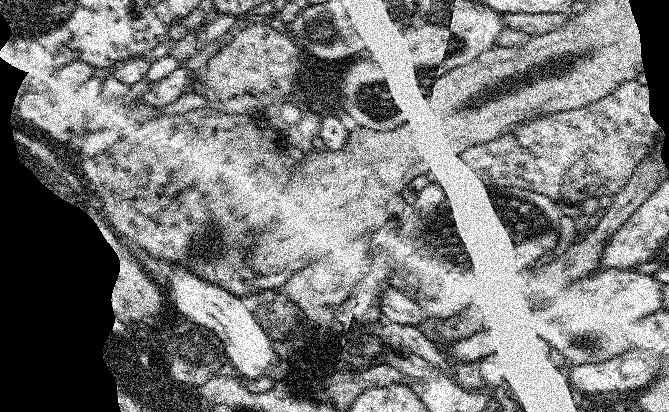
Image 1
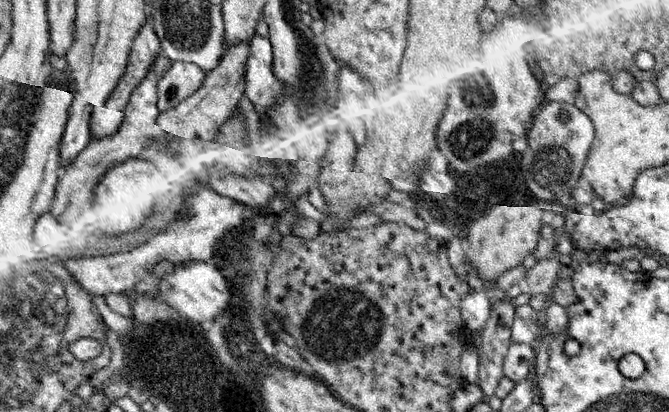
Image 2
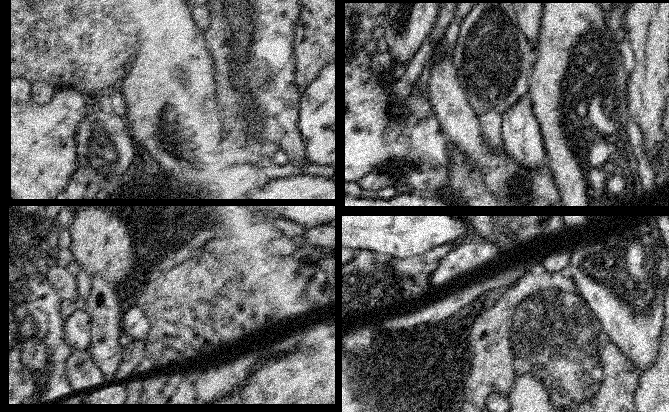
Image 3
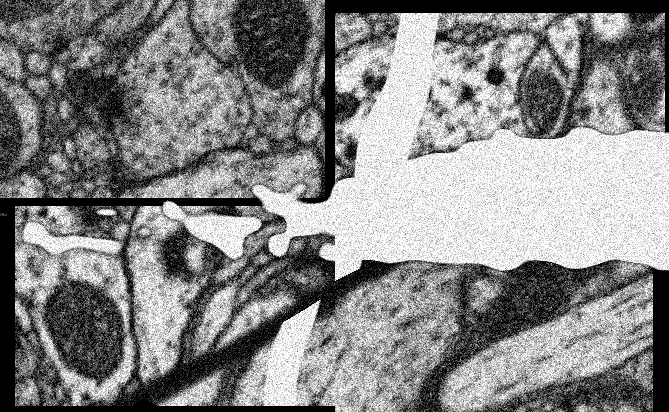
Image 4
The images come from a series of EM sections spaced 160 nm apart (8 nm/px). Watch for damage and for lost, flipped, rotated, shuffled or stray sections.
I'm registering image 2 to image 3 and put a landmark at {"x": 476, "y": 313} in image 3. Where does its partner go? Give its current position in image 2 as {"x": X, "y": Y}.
{"x": 105, "y": 287}

